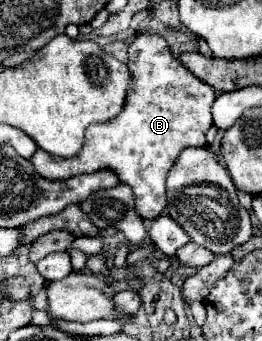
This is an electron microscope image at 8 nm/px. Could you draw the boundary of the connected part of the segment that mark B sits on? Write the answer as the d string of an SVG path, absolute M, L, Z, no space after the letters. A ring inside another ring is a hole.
M140 34L134 38L134 42L128 48L128 70L130 70L130 88L126 94L124 108L118 116L106 122L96 122L86 128L84 148L78 156L72 158L56 158L48 152L38 150L32 156L32 164L36 172L40 172L44 178L54 180L66 180L70 176L78 176L84 172L98 172L98 170L112 170L122 184L128 184L134 192L136 202L136 214L144 220L154 220L162 210L166 208L166 176L172 168L172 164L178 160L180 152L184 148L206 148L206 132L212 126L212 114L210 106L216 100L214 88L200 78L196 78L188 68L172 56L168 50L168 44L158 34Z

